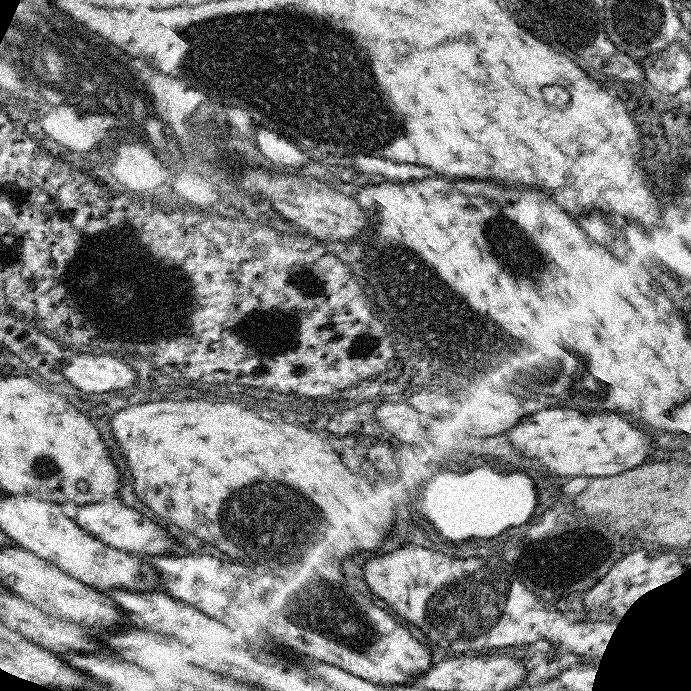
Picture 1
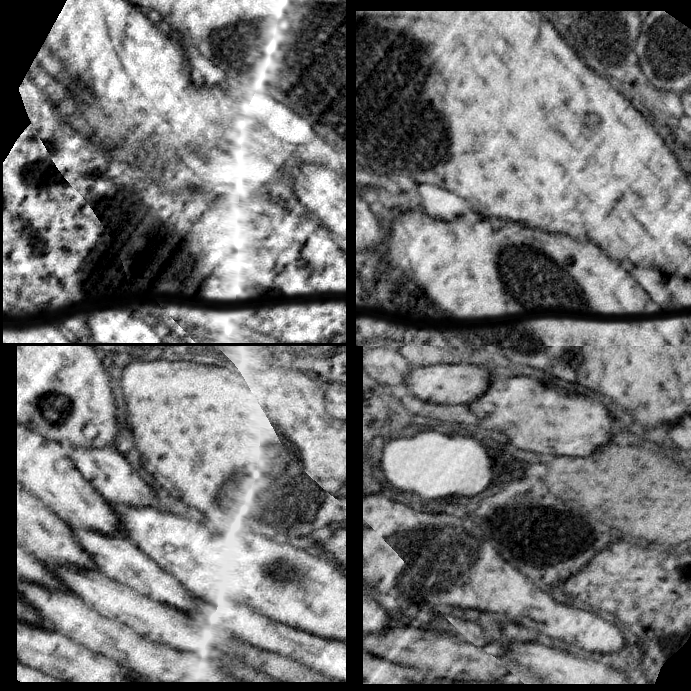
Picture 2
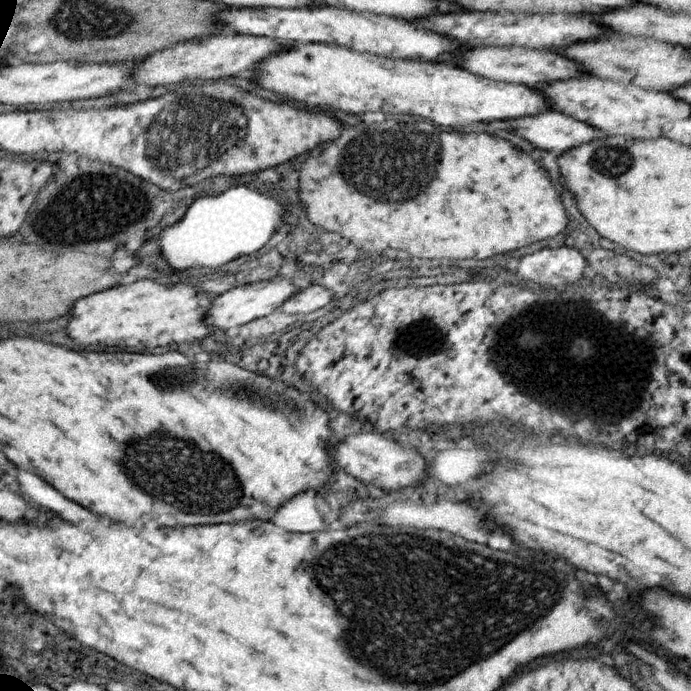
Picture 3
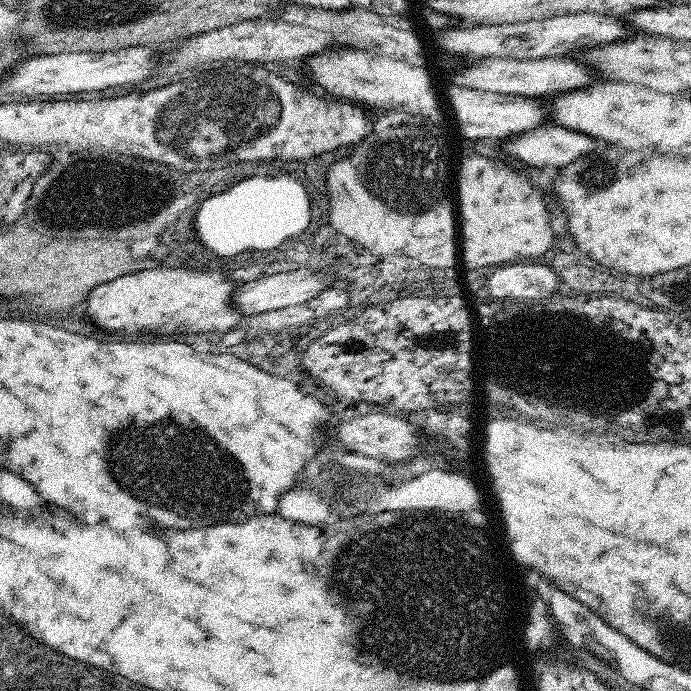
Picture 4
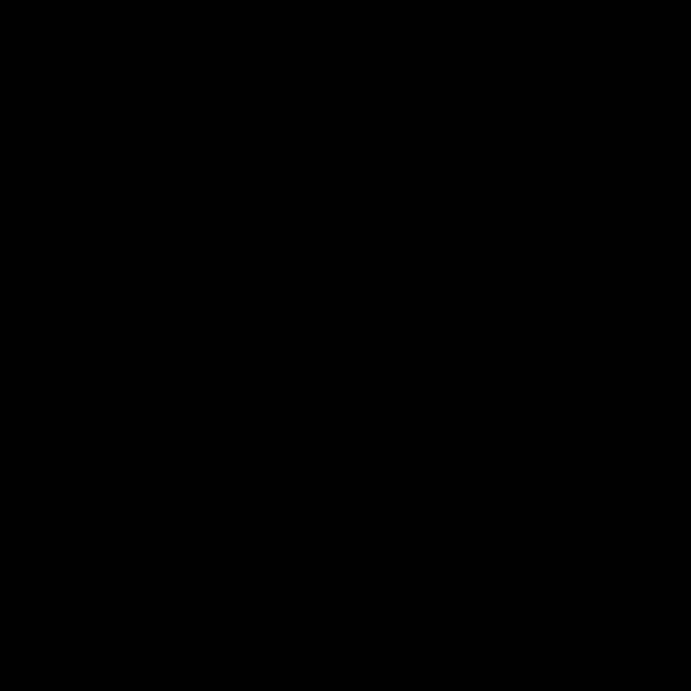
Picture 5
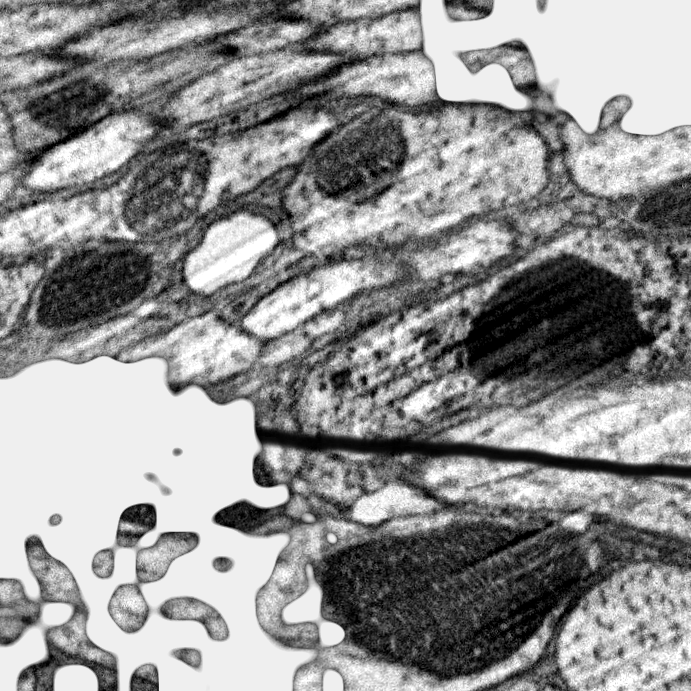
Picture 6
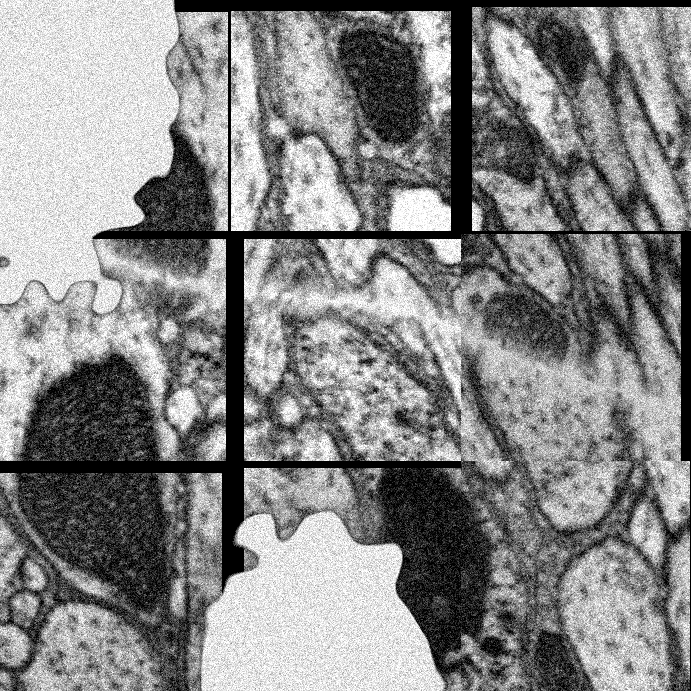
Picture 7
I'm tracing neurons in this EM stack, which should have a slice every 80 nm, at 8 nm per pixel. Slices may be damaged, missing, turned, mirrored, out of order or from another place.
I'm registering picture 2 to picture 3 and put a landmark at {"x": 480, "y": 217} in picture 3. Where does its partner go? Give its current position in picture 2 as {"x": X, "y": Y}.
{"x": 202, "y": 408}

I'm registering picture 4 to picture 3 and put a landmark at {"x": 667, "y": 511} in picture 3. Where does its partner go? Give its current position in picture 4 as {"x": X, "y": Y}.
{"x": 666, "y": 509}

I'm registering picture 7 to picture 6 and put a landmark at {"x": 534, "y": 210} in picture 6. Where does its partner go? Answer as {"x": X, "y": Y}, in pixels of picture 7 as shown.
{"x": 535, "y": 520}

